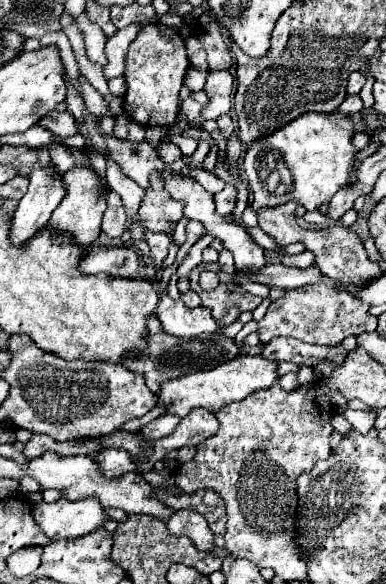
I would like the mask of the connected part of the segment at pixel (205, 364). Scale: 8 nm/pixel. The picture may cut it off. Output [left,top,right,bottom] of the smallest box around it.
[125,333,239,393]

